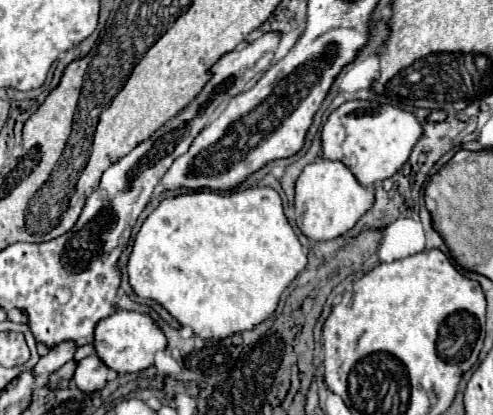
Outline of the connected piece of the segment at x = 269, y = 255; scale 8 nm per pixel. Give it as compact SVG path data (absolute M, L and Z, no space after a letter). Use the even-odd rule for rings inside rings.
M248 187L242 191L228 191L228 193L216 193L216 191L208 191L208 189L200 189L200 191L192 191L192 193L182 193L176 197L166 197L160 201L160 205L144 219L132 251L128 255L126 261L126 273L128 273L128 283L134 289L134 293L138 297L144 299L154 299L156 303L160 303L180 325L188 325L192 327L194 335L198 335L200 339L224 339L230 337L234 333L242 333L252 329L254 325L258 325L260 321L264 321L266 317L270 317L278 305L278 299L282 295L282 291L290 285L290 281L306 267L306 251L302 249L294 229L288 225L284 211L282 211L282 201L280 195L270 189L270 187Z

